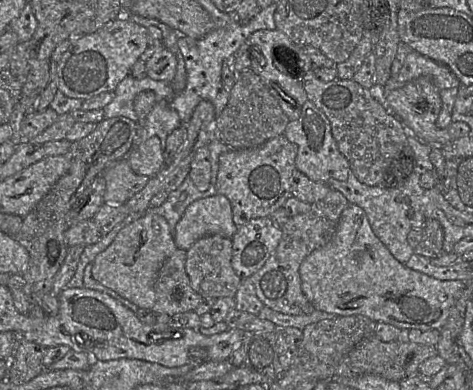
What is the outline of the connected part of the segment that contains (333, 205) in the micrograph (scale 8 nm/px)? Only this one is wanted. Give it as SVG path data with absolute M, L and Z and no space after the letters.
M331 189L323 199L311 203L307 212L289 217L281 226L282 237L277 247L264 265L249 277L265 306L287 315L306 315L315 310L303 293L300 266L311 252L330 241L347 204L348 200L340 191Z

